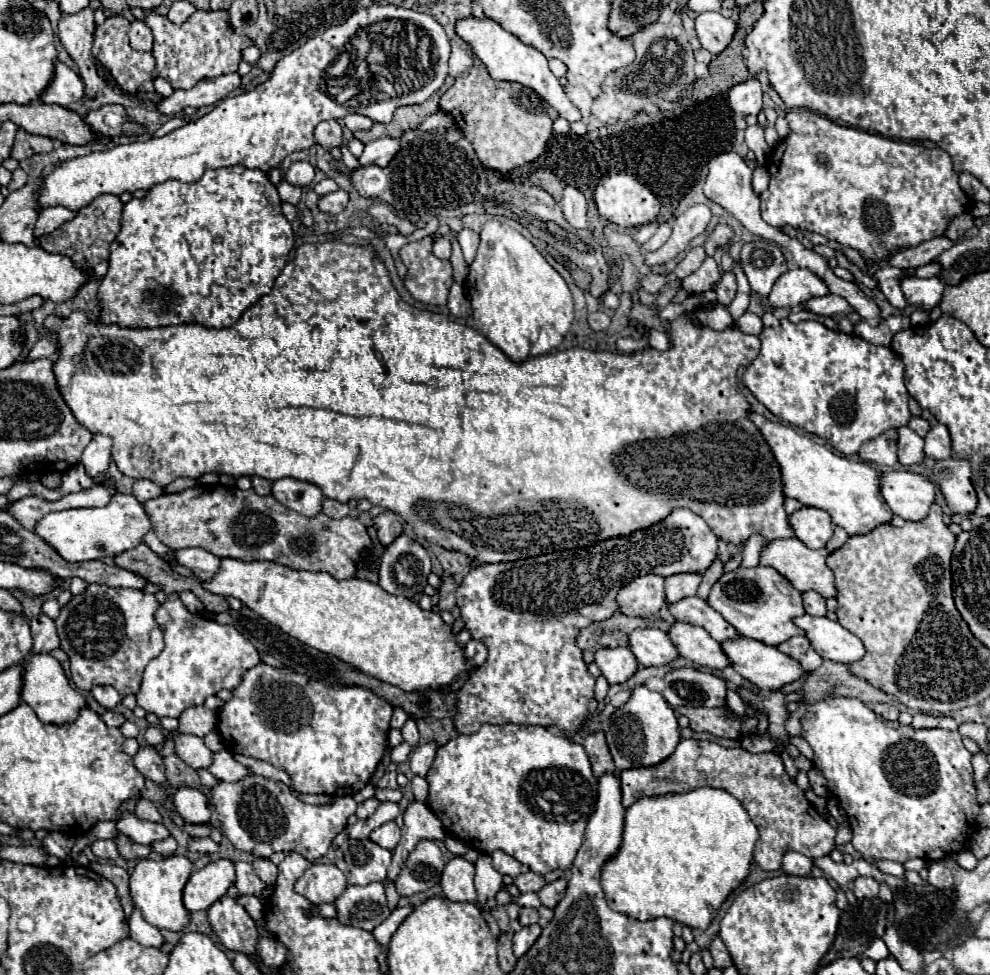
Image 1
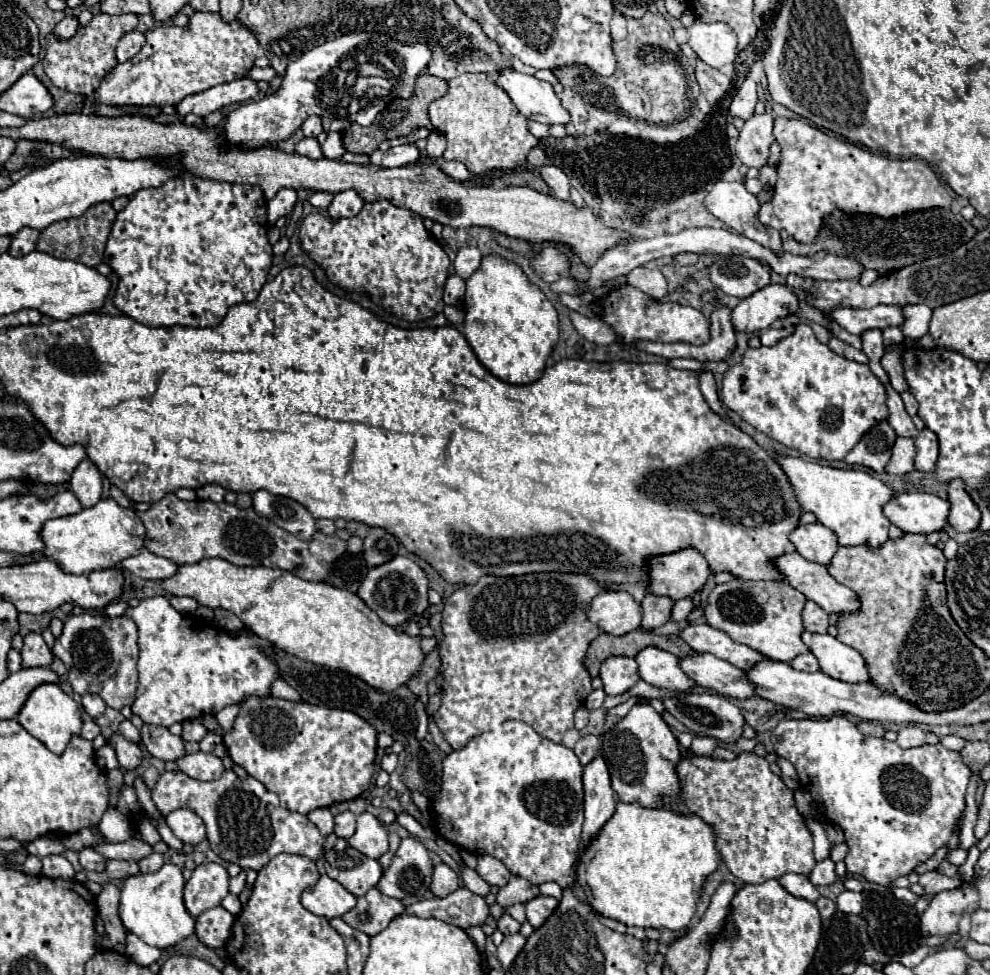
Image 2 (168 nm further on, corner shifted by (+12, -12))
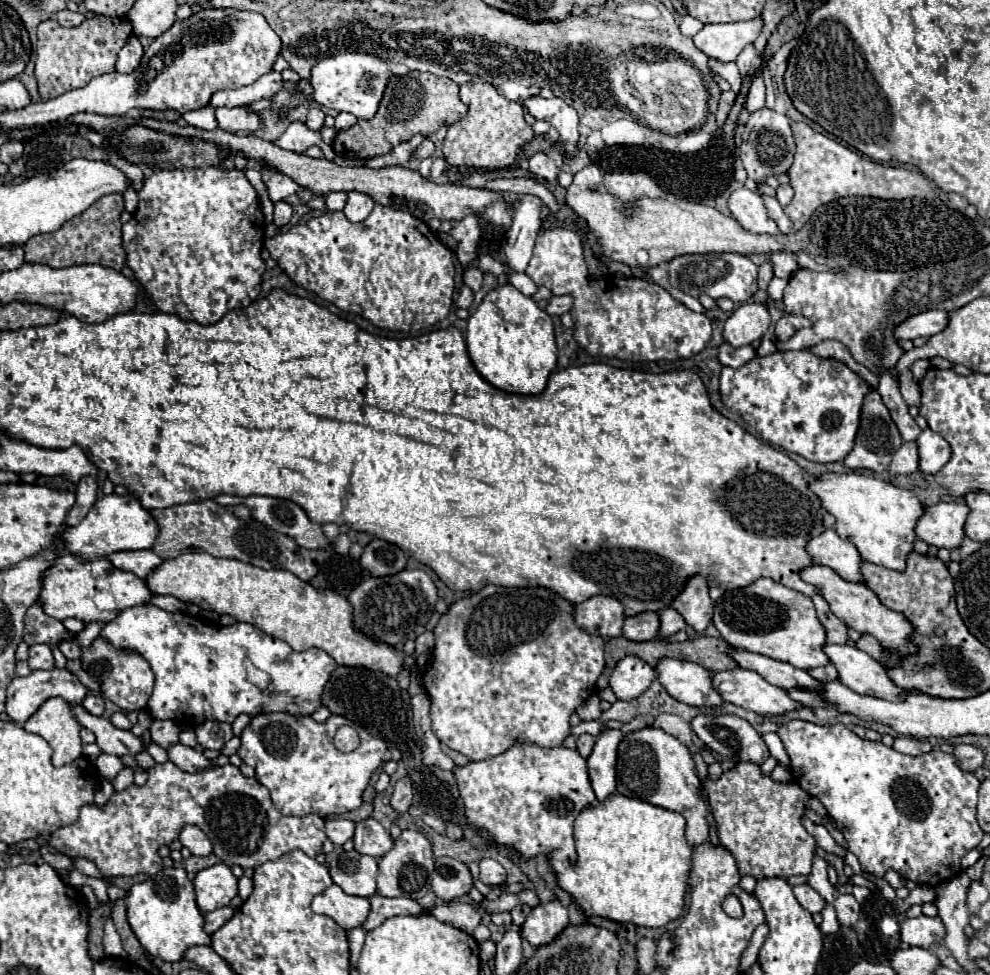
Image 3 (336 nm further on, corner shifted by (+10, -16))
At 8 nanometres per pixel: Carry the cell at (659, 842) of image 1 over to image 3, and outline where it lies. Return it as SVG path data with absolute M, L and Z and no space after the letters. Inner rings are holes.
M612 794L604 802L590 804L576 818L576 864L564 860L562 850L554 850L550 854L550 866L558 876L558 884L562 884L562 890L566 890L586 914L602 916L622 924L630 922L634 926L666 926L682 914L684 896L688 890L692 848L686 842L684 828L684 816L678 812L670 812L622 794Z

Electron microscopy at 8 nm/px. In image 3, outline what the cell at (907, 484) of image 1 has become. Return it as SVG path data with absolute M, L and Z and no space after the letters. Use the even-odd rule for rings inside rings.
M940 502L930 506L924 510L924 516L916 524L916 536L936 548L960 548L962 540L966 538L964 522L968 514L970 508L966 504Z

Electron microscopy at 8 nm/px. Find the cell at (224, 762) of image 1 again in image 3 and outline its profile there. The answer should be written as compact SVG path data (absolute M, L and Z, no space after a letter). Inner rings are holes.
M172 744L168 748L168 758L184 772L196 772L200 768L206 768L206 766L212 766L212 764L218 764L218 766L224 766L228 764L228 756L218 756L216 760L206 760L202 758L200 760L200 752L190 748L190 746L184 746L184 744Z

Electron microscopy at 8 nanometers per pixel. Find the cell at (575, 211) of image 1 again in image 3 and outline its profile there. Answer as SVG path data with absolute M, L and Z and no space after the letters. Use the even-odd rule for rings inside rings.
M538 152L528 158L528 170L546 182L554 182L560 174L560 168L544 152Z

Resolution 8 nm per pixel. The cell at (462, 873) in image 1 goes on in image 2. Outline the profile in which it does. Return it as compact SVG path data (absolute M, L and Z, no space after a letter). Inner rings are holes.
M438 864L434 868L434 876L432 876L432 884L430 884L430 890L434 896L444 898L444 896L456 892L458 886L460 886L458 874L452 868L448 868L446 864Z

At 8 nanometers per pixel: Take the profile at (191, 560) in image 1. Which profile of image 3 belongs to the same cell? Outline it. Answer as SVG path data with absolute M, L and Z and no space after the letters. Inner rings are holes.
M128 550L128 552L114 552L108 556L108 560L124 570L124 572L132 572L138 578L146 578L154 568L158 568L162 564L162 560L152 552L152 550Z

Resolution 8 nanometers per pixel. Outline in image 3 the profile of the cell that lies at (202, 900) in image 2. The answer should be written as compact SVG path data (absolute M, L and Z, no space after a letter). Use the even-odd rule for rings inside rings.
M222 862L198 872L194 878L194 888L196 888L198 908L204 914L228 906L230 900L238 894L236 876L232 874L230 866Z

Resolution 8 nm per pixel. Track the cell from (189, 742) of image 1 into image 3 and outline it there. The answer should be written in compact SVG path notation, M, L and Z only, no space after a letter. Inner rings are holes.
M152 720L150 734L152 734L152 740L156 744L160 744L162 748L168 748L168 746L178 742L180 728L174 720Z

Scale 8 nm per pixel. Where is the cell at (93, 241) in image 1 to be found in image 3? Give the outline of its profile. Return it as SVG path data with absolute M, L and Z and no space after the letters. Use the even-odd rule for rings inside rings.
M106 194L98 198L86 212L62 224L60 230L30 238L24 244L24 260L30 264L46 264L50 268L68 268L74 264L102 264L114 270L122 270L126 266L120 222L122 210L122 194Z

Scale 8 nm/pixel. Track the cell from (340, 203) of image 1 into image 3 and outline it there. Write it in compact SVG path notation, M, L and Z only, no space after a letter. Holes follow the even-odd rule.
M350 192L344 214L350 222L362 222L374 208L374 200L362 192Z

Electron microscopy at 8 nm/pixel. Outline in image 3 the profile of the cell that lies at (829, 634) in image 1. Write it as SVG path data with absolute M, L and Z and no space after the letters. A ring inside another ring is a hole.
M826 644L824 652L838 668L840 682L858 694L882 700L902 700L902 696L908 692L890 680L888 670L878 660L856 646Z

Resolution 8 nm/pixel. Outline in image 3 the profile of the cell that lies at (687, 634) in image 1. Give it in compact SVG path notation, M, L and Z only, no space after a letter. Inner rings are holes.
M734 668L726 672L716 672L714 686L726 702L752 710L756 714L778 716L802 708L802 704L792 700L784 688L772 686L754 670Z

